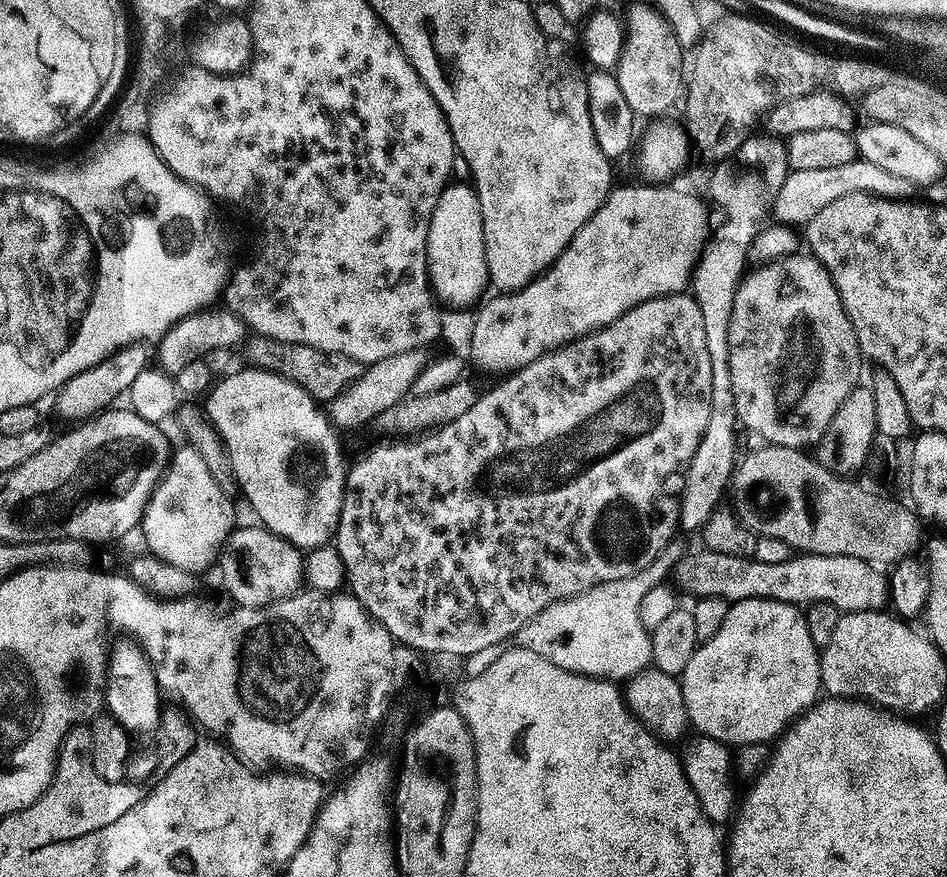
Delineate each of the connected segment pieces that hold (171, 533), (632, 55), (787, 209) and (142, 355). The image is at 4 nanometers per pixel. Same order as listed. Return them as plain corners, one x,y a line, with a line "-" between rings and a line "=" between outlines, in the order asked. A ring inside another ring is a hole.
199,458
180,460
176,469
168,476
168,484
161,483
158,490
151,493
152,504
145,507
142,519
144,540
152,547
153,557
168,563
178,570
202,574
216,560
216,548
225,547
226,541
234,531
234,504
231,499
225,499
221,487
216,486
214,478
208,475
205,462
=
651,3
632,4
622,16
622,39
614,75
632,113
637,117
660,116
667,108
679,105
686,88
686,63
671,22
=
859,158
846,162
846,166
832,166
830,170
798,170
789,171
781,190
774,197
777,212
775,219
782,224
803,226
814,218
823,207
828,206
834,198
842,198
851,192
869,192
872,196
889,198
908,198
913,195
914,186
906,178
898,178
894,174
886,174
886,170
874,166
874,162
866,162
=
141,342
115,352
113,356
108,356
82,374
72,374
72,377
54,393
57,414
64,420
74,420
70,422
91,421
101,412
111,409
117,403
115,400
129,391
134,378
146,369
149,363
147,360
150,360
150,348
147,343

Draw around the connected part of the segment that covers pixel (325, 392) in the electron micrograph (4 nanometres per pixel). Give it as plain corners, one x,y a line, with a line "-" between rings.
255,334
247,337
243,345
244,352
253,369
262,372
272,372
275,376
282,377
296,384
301,390
312,395
317,402
333,400
339,392
343,392
348,385
353,384
360,377
362,366
354,358
346,358
342,354
333,352
319,352
310,346
291,344
290,342
278,342
265,336

